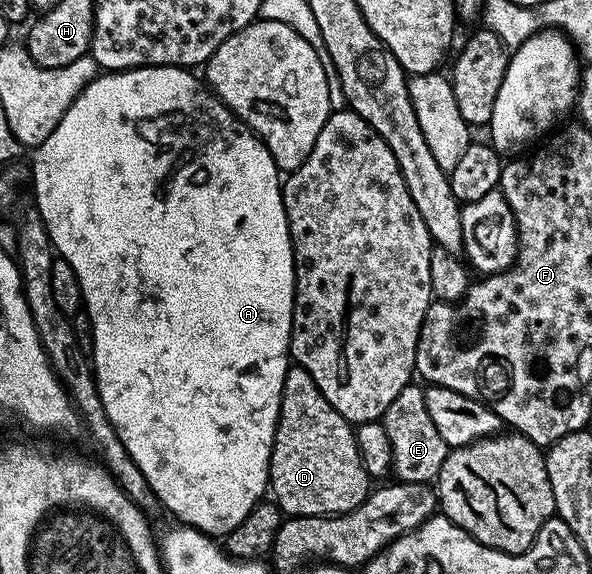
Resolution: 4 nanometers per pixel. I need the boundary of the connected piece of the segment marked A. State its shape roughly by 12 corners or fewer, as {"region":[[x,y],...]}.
{"region":[[195,71],[31,153],[98,394],[213,538],[270,488],[281,169]]}

